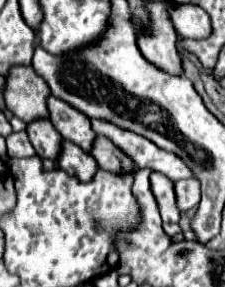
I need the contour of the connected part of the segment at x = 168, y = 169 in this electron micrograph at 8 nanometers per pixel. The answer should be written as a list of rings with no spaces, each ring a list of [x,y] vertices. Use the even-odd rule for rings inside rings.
[[[91,120],[91,124],[99,136],[111,138],[135,162],[137,168],[151,168],[155,172],[165,174],[171,180],[193,178],[191,168],[177,154],[161,150],[147,138],[129,130],[121,130],[115,124],[109,124],[103,120]]]

